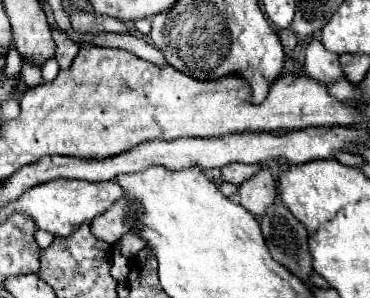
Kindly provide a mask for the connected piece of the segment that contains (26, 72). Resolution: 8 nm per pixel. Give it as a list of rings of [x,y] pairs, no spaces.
[[[25,61],[23,67],[21,67],[21,75],[19,75],[21,83],[25,87],[37,87],[43,79],[41,79],[41,67],[31,63],[31,61]]]

